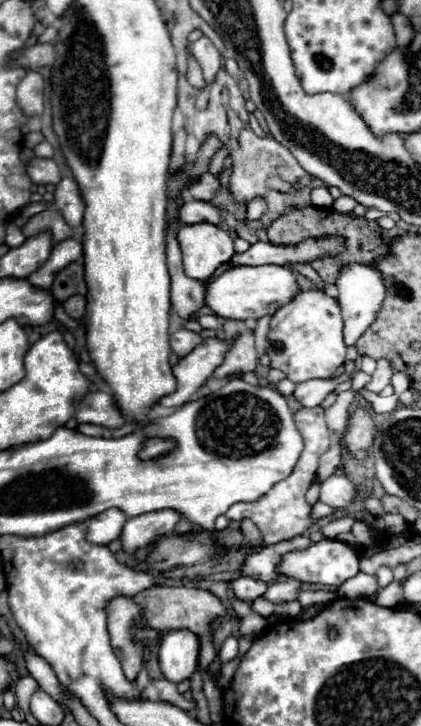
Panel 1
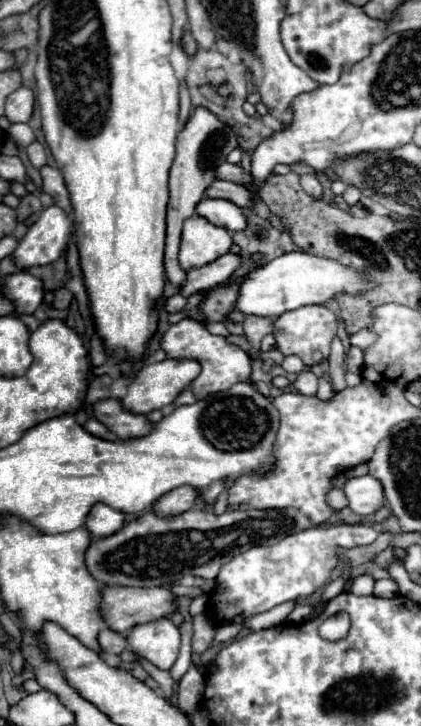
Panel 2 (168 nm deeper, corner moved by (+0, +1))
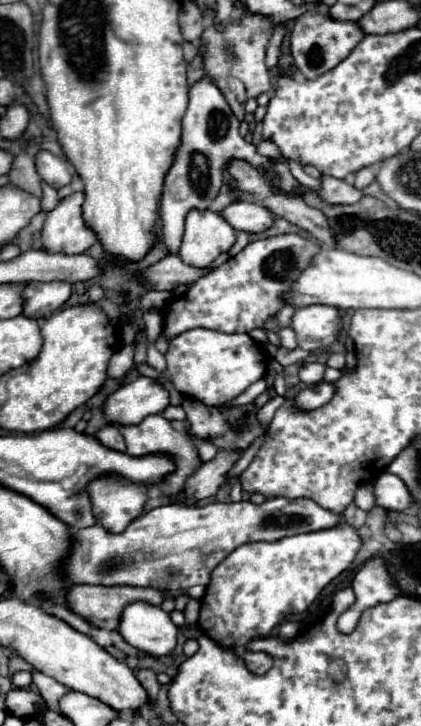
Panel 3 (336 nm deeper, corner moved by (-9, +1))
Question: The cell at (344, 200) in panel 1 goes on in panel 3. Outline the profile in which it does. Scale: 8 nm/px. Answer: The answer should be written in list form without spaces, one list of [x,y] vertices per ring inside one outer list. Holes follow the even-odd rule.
[[[364,167],[360,171],[356,171],[356,181],[354,181],[354,187],[358,189],[364,189],[366,185],[370,185],[374,181],[374,169],[372,167]]]

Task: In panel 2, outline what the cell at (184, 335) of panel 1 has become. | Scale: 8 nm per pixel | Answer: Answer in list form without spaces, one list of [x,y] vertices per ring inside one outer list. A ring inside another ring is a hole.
[[[181,319],[179,323],[171,325],[169,331],[163,335],[163,341],[161,341],[161,347],[165,349],[167,357],[173,357],[173,359],[197,359],[203,367],[201,375],[197,377],[199,383],[213,383],[213,387],[191,387],[191,391],[195,393],[197,399],[203,399],[211,393],[217,393],[217,391],[225,391],[225,387],[231,387],[233,383],[239,383],[239,381],[247,381],[249,375],[251,375],[251,357],[225,341],[225,337],[217,337],[217,335],[211,335],[205,325],[201,325],[199,321],[193,321],[193,319]]]

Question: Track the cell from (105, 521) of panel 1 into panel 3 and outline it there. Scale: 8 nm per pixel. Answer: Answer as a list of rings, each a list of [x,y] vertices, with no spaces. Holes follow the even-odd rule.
[[[104,473],[86,487],[98,525],[108,531],[124,531],[144,509],[148,487],[128,481],[118,473]]]

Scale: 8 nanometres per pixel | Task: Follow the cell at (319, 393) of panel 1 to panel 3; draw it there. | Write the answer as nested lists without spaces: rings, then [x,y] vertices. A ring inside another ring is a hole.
[[[304,363],[300,369],[300,381],[306,385],[316,385],[324,379],[324,363]]]

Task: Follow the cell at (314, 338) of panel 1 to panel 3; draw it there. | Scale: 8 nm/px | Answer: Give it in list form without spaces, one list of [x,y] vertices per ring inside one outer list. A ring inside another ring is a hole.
[[[308,305],[296,309],[292,317],[292,329],[298,337],[298,347],[306,351],[316,351],[328,347],[336,341],[340,333],[340,315],[336,307],[330,305]]]

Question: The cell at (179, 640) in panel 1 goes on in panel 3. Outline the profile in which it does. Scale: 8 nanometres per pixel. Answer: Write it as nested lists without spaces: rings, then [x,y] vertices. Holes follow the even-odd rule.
[[[134,601],[124,607],[118,631],[132,647],[154,657],[170,655],[176,647],[178,627],[166,611],[146,601]]]

